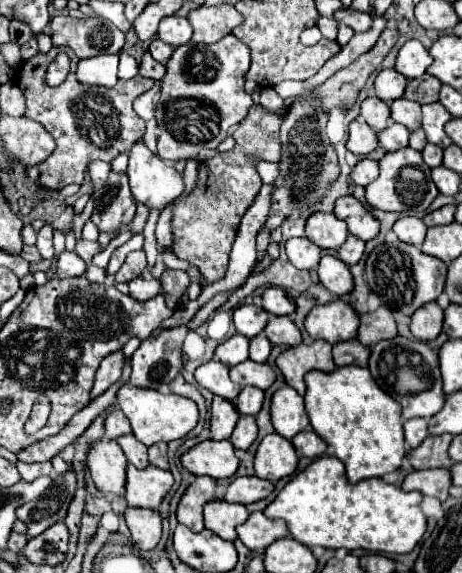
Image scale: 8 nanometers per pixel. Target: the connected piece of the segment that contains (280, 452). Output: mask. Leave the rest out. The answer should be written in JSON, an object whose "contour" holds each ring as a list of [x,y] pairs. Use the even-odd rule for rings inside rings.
{"contour":[[[273,432],[261,440],[255,452],[255,474],[259,478],[277,482],[291,476],[297,468],[297,462],[299,460],[291,440]]]}

